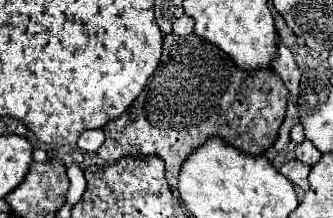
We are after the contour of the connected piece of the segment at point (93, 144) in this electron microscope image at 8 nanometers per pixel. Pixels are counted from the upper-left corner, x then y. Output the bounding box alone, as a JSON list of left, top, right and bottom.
[78,130,104,152]

